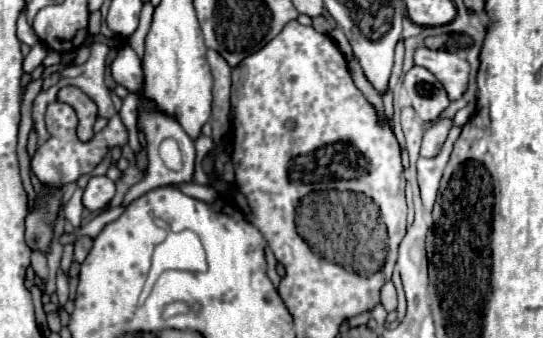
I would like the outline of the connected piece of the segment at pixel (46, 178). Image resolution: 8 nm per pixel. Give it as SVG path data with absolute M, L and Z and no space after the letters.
M51 103L45 113L45 123L49 131L49 139L37 149L37 153L31 159L31 171L37 175L41 185L47 185L49 189L61 189L67 183L75 183L81 175L91 173L113 147L123 147L127 143L127 131L119 119L119 115L109 119L109 125L93 135L89 141L81 141L77 137L77 115L75 109L67 103Z

